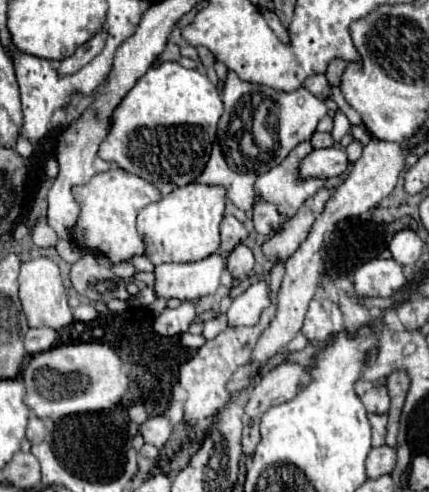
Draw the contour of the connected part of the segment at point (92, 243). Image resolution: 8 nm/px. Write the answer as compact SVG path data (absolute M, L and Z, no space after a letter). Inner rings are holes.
M118 166L94 176L90 184L76 186L74 196L80 202L80 218L72 230L72 240L78 246L100 248L112 262L130 260L134 254L144 254L144 238L136 232L136 214L162 198L160 190L150 182L124 172Z

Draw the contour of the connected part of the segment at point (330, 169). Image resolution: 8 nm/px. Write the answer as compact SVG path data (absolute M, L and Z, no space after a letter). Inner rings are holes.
M342 148L312 150L298 164L300 178L332 178L342 176L350 168L346 152Z

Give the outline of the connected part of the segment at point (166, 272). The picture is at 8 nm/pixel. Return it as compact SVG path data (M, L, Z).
M212 254L204 260L190 264L158 264L154 266L154 294L156 298L198 300L206 294L214 294L220 284L226 258Z

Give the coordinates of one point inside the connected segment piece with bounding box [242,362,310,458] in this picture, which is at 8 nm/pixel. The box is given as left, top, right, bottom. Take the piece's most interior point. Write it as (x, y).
(279, 385)

